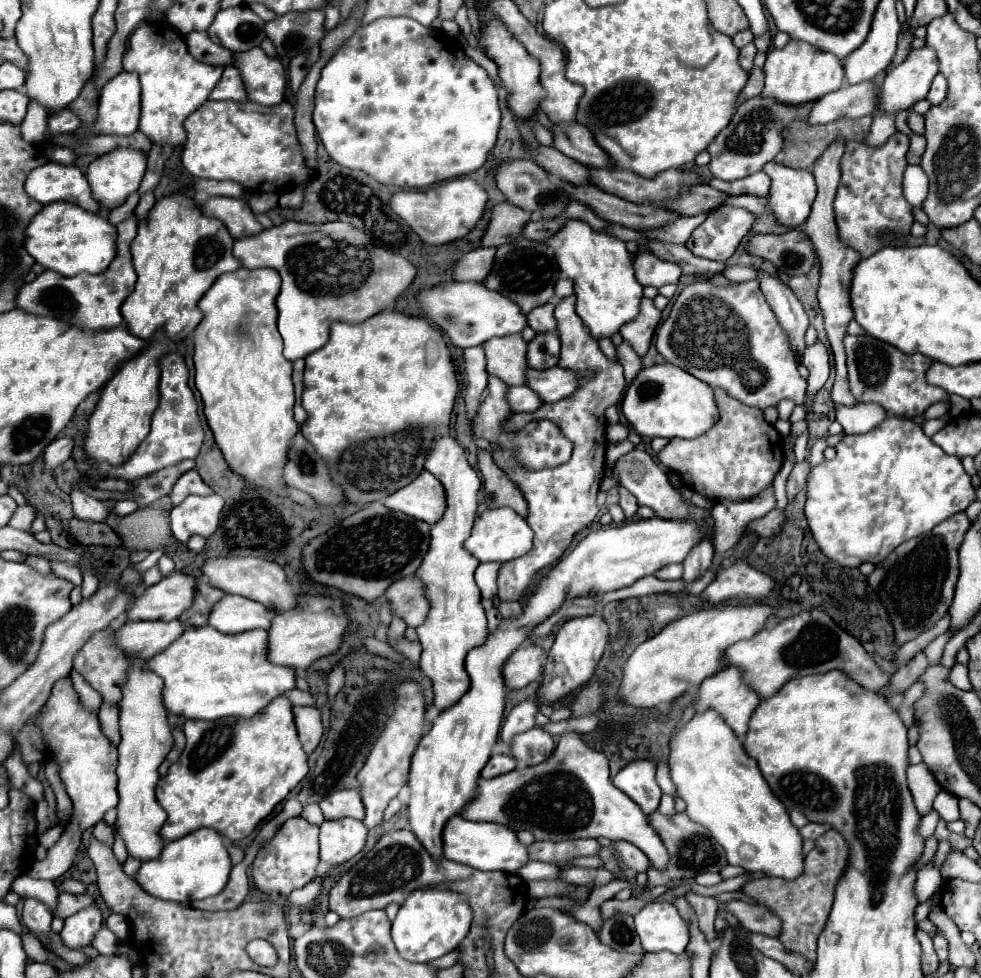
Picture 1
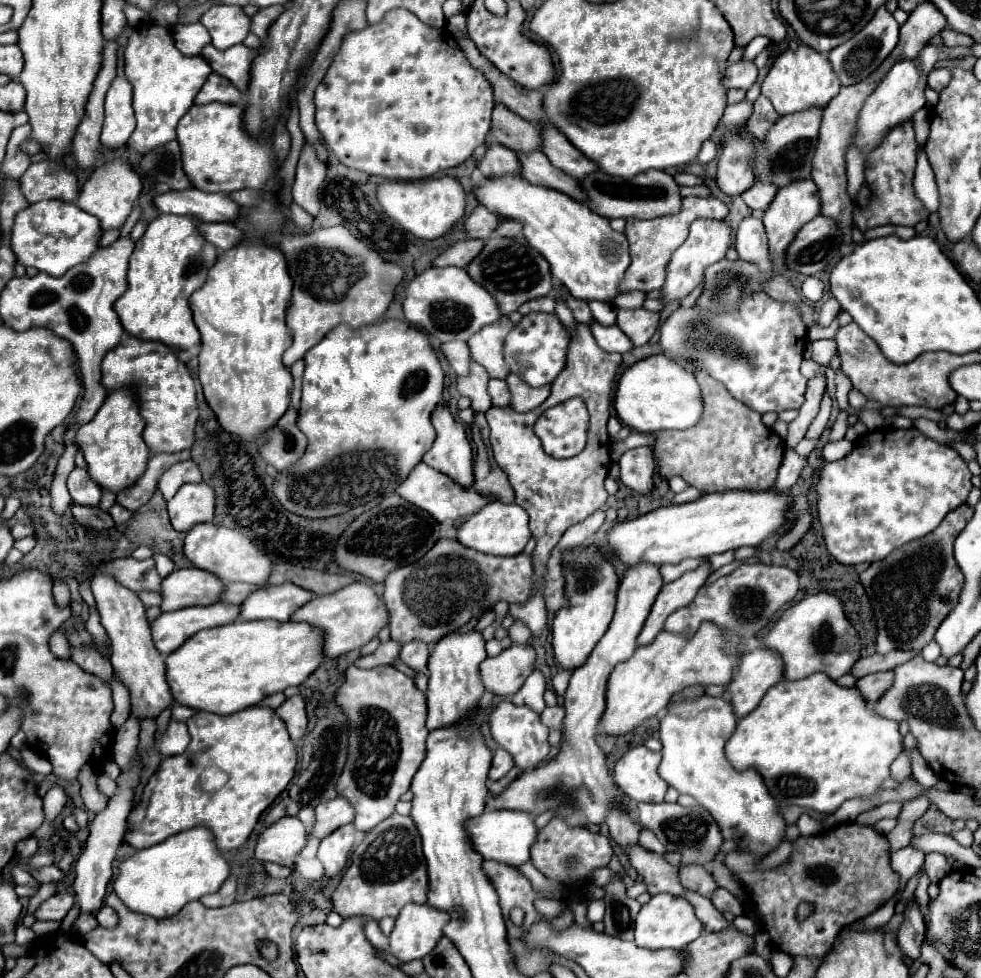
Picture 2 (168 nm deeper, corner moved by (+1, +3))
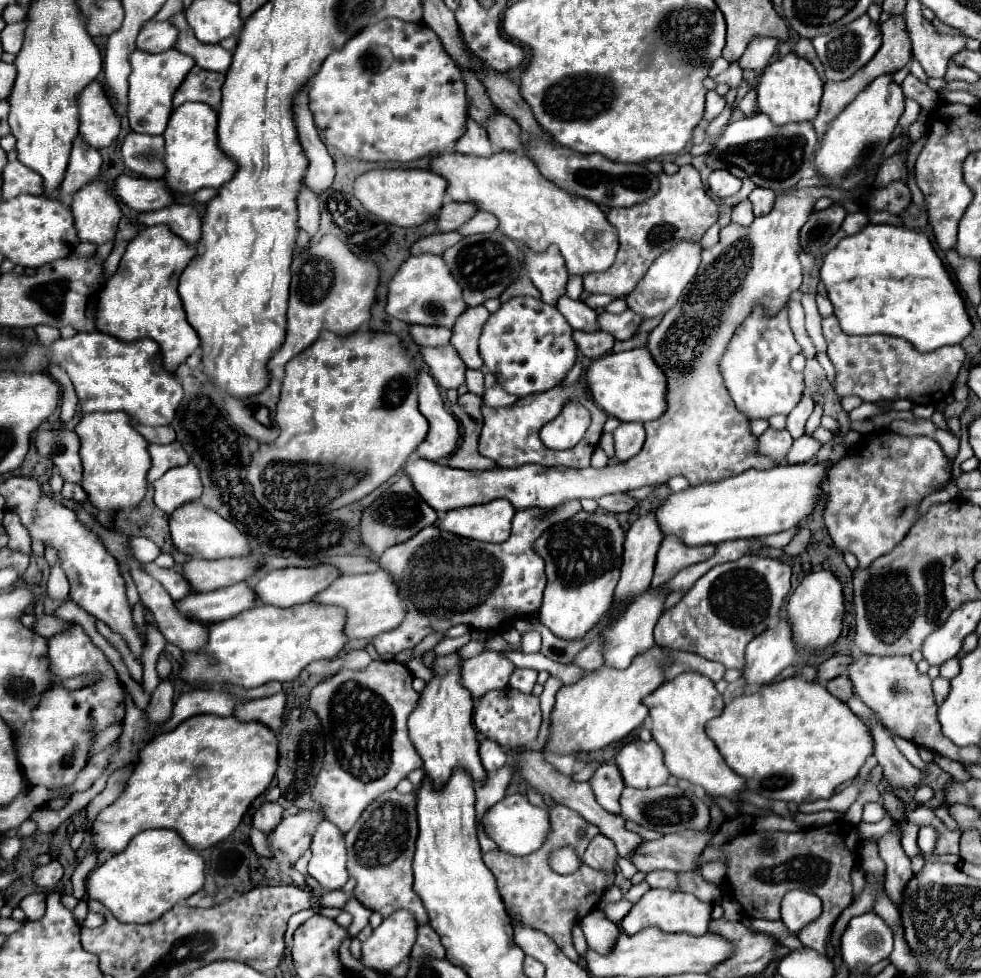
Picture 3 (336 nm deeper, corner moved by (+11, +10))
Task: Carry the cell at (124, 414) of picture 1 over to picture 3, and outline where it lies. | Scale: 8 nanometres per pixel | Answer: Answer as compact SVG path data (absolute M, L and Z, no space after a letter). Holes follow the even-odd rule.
M93 412L85 414L75 426L75 432L81 438L81 462L83 462L83 480L81 486L87 492L87 500L97 510L133 510L147 494L147 472L151 458L147 452L149 442L133 428L133 420L125 412Z

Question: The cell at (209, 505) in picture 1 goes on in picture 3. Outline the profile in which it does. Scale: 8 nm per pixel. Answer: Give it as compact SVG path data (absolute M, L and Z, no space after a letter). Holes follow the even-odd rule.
M193 462L167 470L163 478L157 478L153 488L155 488L155 504L167 514L171 514L185 502L201 498L203 492L201 476Z

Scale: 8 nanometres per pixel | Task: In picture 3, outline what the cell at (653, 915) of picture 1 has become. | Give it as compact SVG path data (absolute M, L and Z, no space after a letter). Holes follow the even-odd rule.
M655 888L655 890L649 890L633 908L631 912L623 918L623 930L625 934L637 934L639 930L643 928L649 928L649 926L657 926L659 930L663 932L689 932L689 934L705 934L707 928L709 928L709 922L711 922L711 910L713 910L713 904L709 902L701 902L699 898L695 898L693 894L687 894L687 892L673 892L673 890L661 890L661 888Z

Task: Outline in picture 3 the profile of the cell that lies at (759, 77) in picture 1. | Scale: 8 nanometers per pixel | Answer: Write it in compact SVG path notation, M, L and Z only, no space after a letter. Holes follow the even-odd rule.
M715 90L707 92L707 108L705 108L705 122L711 122L713 118L717 118L725 108L725 98L719 96Z

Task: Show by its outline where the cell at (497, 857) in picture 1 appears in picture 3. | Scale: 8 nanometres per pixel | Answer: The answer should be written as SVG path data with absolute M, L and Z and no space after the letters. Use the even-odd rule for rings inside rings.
M523 794L505 796L497 802L485 816L483 816L485 832L495 840L495 844L513 856L529 856L531 852L539 850L551 832L549 810L541 806L533 806Z

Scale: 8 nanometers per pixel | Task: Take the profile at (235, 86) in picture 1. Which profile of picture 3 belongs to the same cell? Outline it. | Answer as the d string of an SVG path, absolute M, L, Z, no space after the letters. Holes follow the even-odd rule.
M193 66L183 80L181 88L177 88L173 96L173 108L181 106L183 102L205 102L211 108L219 110L221 106L221 88L225 82L225 74L217 74L211 70L201 70Z

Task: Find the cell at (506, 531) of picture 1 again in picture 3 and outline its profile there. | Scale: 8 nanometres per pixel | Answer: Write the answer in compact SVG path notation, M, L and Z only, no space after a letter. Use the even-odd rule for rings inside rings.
M493 500L489 504L477 504L469 508L449 510L439 518L439 528L445 532L453 532L463 538L479 540L479 542L505 542L511 534L511 520L513 520L513 506L507 500Z

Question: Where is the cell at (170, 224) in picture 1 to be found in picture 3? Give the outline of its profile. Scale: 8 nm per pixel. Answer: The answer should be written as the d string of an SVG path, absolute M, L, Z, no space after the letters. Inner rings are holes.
M149 226L133 238L119 262L117 272L103 284L97 298L95 328L123 342L151 338L163 354L163 368L171 374L199 348L199 336L185 318L177 294L181 272L193 260L195 250L169 232L167 226Z

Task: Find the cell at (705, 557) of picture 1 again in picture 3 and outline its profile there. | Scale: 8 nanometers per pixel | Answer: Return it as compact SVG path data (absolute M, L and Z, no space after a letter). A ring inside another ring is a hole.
M649 588L645 594L637 596L633 600L633 604L627 608L627 612L621 616L621 620L609 628L609 634L605 634L605 662L603 668L615 668L615 670L623 670L631 664L631 660L639 654L649 652L651 648L655 648L655 640L653 640L653 628L663 612L663 602L665 602L665 594L661 592L661 588Z

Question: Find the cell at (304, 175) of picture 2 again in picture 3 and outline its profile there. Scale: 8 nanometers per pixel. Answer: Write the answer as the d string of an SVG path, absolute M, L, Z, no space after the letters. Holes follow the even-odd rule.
M303 186L297 198L297 204L299 204L299 228L313 238L319 230L319 218L321 218L319 200L307 190L307 186Z

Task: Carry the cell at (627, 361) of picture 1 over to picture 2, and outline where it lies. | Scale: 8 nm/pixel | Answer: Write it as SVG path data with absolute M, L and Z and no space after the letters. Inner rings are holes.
M593 323L591 333L593 333L597 345L607 353L621 353L623 355L623 353L633 351L633 345L631 345L629 337L623 331L619 331L615 325L603 327L601 323Z

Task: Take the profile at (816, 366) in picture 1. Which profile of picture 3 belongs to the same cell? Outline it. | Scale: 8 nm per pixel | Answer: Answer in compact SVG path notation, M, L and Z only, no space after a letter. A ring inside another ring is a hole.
M803 394L801 402L799 402L799 404L793 408L793 412L787 416L787 432L789 432L793 438L803 436L803 432L805 432L805 422L807 422L807 418L811 416L813 406L815 406L813 398L807 396L807 394Z

